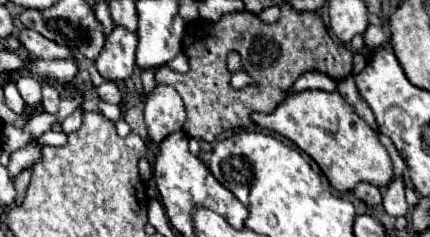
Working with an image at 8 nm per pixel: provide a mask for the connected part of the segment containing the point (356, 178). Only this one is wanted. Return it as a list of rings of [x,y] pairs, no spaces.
[[[299,91],[289,95],[273,113],[265,115],[265,113],[253,113],[251,115],[253,121],[259,127],[277,131],[279,135],[287,137],[289,141],[293,141],[301,151],[305,151],[325,173],[325,177],[329,179],[331,187],[337,189],[339,193],[343,191],[353,191],[357,183],[371,183],[375,187],[385,187],[393,181],[393,163],[391,157],[387,153],[387,149],[379,143],[377,133],[361,119],[357,117],[357,113],[353,111],[353,107],[335,91],[335,93],[327,93],[327,91]]]

